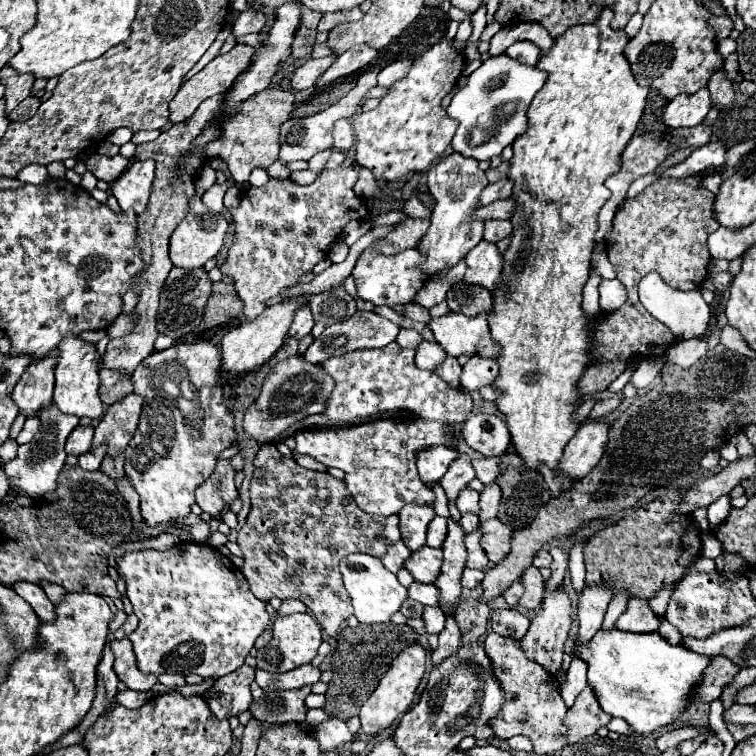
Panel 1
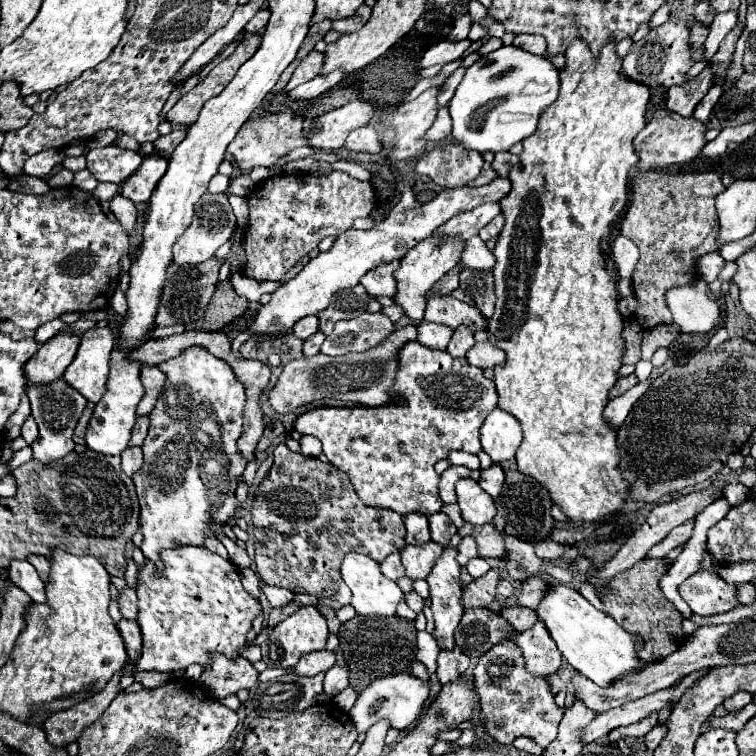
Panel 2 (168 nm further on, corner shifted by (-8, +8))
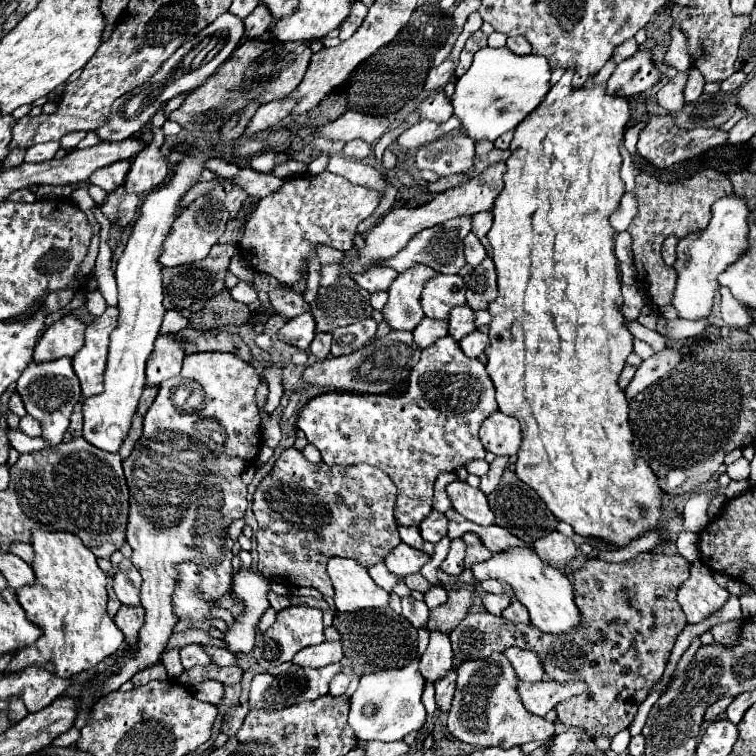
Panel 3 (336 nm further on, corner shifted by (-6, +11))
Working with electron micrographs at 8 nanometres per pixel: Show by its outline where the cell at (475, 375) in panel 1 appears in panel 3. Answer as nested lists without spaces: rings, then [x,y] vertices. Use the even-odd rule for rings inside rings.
[[[475,329],[467,337],[463,337],[463,341],[459,341],[459,345],[467,357],[479,357],[485,351],[485,347],[489,345],[489,337]]]

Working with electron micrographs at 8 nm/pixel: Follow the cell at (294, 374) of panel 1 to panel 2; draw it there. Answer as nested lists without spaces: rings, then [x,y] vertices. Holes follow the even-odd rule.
[[[407,324],[399,330],[395,330],[389,338],[381,342],[381,346],[369,348],[365,352],[351,352],[345,356],[325,356],[325,354],[315,354],[311,358],[295,358],[289,360],[281,376],[275,384],[275,388],[269,392],[269,404],[277,414],[289,414],[297,406],[309,404],[309,402],[319,402],[319,400],[341,400],[341,402],[361,402],[363,406],[383,406],[389,400],[389,384],[395,378],[397,370],[397,360],[395,354],[397,350],[417,338],[417,326]]]

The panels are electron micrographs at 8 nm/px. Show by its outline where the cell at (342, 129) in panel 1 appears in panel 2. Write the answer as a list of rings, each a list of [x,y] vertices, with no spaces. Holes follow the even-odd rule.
[[[361,126],[347,136],[345,148],[357,152],[381,152],[381,142],[373,126]]]

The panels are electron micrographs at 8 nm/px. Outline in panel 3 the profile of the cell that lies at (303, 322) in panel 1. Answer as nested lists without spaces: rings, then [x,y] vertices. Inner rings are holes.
[[[301,313],[299,317],[293,317],[289,319],[279,331],[277,331],[277,337],[283,341],[283,343],[289,343],[289,345],[295,345],[299,347],[301,351],[307,351],[313,337],[315,337],[315,321],[311,317],[311,313]]]

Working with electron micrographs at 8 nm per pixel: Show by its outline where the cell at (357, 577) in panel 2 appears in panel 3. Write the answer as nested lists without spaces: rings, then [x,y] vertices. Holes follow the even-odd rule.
[[[331,557],[327,561],[327,575],[335,589],[335,609],[341,613],[389,605],[389,593],[377,587],[367,569],[353,559]]]

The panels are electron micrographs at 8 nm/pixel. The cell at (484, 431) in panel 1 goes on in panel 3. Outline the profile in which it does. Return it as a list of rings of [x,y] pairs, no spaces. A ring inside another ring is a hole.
[[[495,411],[483,421],[479,429],[479,439],[487,451],[495,455],[511,457],[517,453],[521,445],[519,421],[501,411]]]

